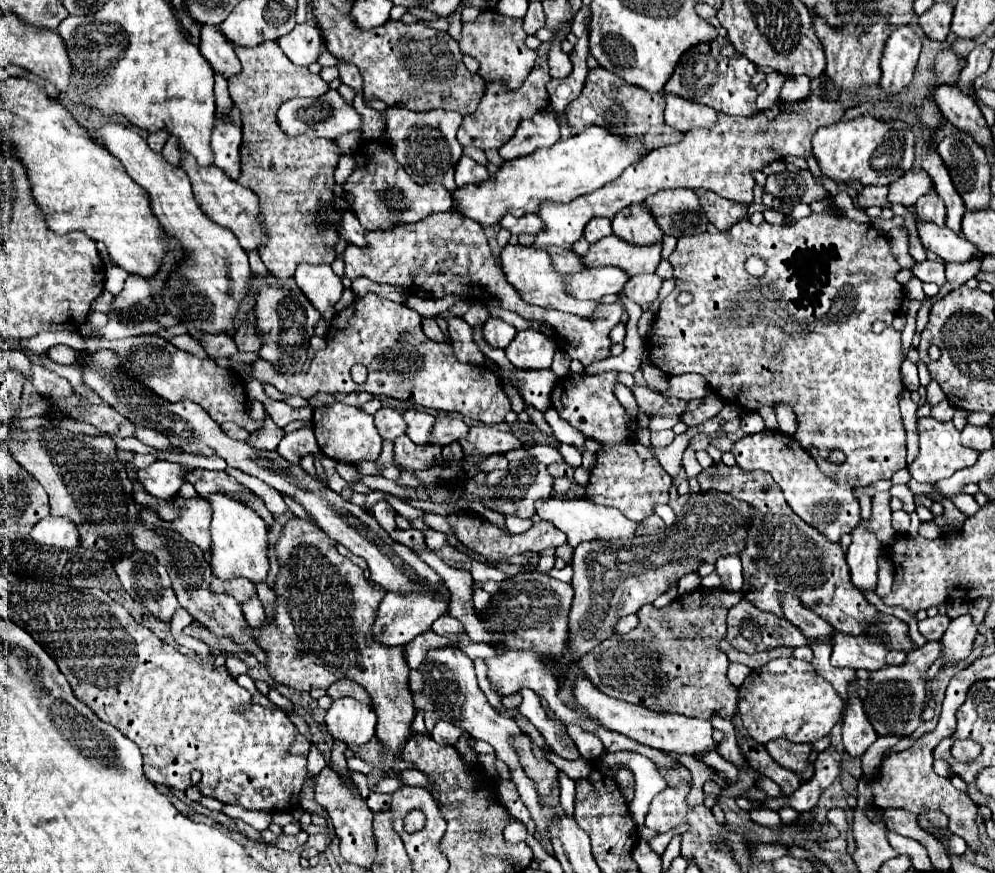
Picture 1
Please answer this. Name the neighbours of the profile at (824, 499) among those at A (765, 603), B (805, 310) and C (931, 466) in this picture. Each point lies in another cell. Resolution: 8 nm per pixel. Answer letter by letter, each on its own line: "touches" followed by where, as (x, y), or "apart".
A: touches (787, 503)
B: touches (829, 476)
C: apart

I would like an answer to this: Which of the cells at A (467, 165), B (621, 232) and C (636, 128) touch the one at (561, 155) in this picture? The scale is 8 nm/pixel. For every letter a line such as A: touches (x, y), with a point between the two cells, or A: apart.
A: touches (473, 183)
B: apart
C: touches (613, 134)

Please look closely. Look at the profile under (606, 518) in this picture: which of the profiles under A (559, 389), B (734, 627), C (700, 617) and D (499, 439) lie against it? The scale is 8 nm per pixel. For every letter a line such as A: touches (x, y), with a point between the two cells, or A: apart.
A: touches (614, 507)
B: apart
C: apart
D: apart

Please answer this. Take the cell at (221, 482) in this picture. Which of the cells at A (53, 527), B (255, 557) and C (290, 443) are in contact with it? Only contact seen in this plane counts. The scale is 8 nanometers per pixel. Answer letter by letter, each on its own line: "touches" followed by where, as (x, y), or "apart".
A: apart
B: touches (243, 504)
C: apart

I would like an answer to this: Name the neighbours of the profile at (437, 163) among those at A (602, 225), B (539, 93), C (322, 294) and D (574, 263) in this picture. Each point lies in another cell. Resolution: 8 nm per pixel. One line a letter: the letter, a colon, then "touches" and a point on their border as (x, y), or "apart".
A: apart
B: touches (457, 131)
C: apart
D: apart

